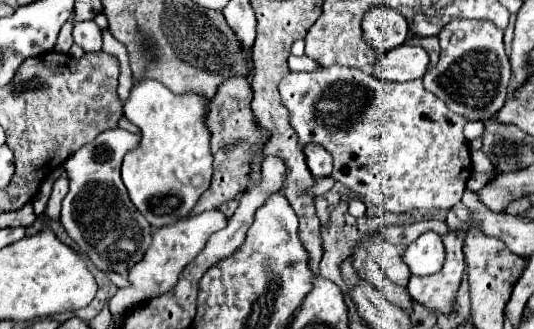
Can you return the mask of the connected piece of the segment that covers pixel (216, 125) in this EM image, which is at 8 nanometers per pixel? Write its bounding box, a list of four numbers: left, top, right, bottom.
[190,77,268,215]

